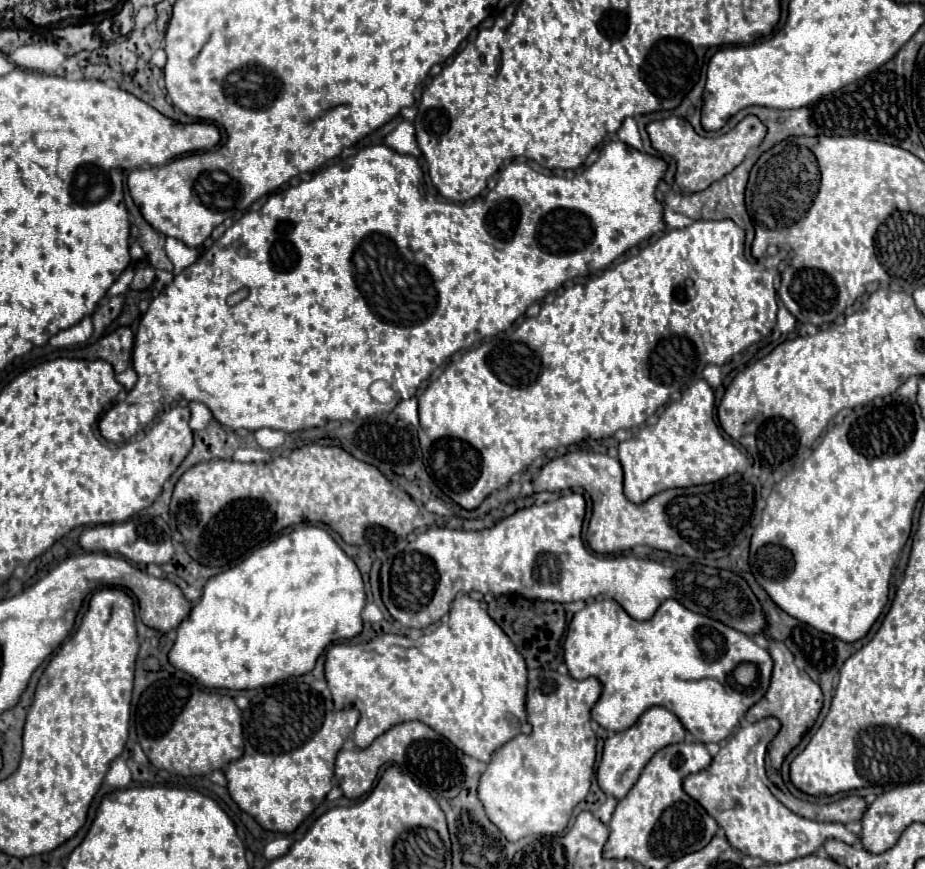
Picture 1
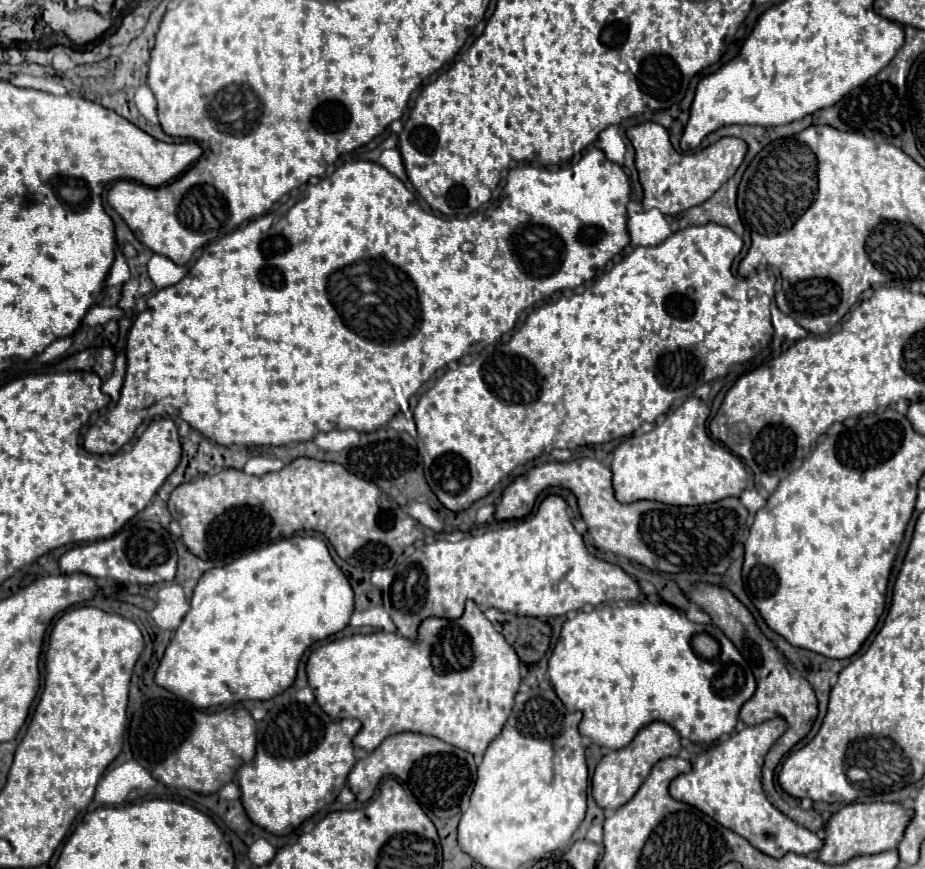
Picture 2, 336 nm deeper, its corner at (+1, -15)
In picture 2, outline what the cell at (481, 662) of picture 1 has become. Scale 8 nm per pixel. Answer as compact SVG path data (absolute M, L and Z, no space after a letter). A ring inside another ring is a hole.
M468 600L464 614L450 622L448 618L426 618L420 624L418 638L408 640L400 634L372 632L328 642L316 648L306 666L308 684L316 702L330 718L356 718L362 722L352 744L372 752L392 734L418 732L436 736L474 756L482 756L490 740L502 732L520 686L520 660L514 648L494 630L482 610Z

